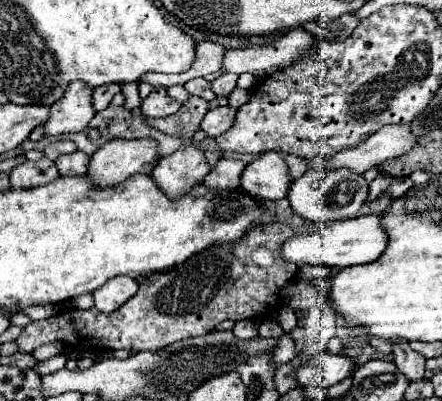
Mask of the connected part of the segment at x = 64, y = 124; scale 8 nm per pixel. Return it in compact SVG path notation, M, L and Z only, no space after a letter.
M74 81L72 85L68 85L62 99L52 105L50 119L44 123L44 133L80 133L88 127L94 115L96 109L92 105L92 87L88 89L84 81Z

